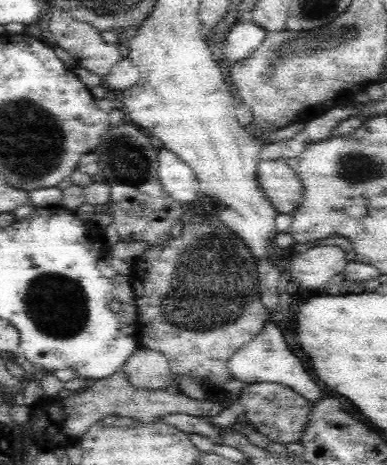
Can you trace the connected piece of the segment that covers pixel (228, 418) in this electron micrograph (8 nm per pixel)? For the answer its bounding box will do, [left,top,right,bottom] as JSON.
[206,383,313,444]

